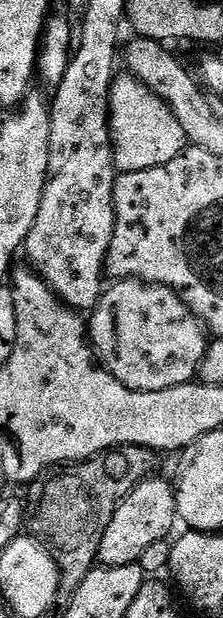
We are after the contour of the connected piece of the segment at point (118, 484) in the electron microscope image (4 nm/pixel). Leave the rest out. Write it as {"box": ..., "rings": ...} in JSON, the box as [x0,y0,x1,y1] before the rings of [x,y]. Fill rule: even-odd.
{"box":[28,446,158,600],"rings":[[[115,446],[105,454],[97,454],[84,462],[63,464],[41,474],[35,482],[29,483],[28,497],[28,530],[39,542],[49,546],[50,553],[58,559],[62,571],[61,597],[68,600],[74,590],[84,580],[84,576],[94,569],[98,562],[100,544],[104,540],[104,532],[108,532],[108,524],[112,524],[112,516],[118,506],[133,492],[135,486],[145,482],[155,473],[158,466],[155,451],[146,446]]]}

